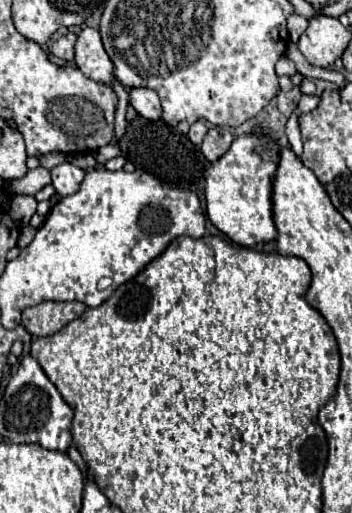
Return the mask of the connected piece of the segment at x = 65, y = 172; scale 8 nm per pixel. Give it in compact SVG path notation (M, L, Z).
M65 162L65 164L55 166L51 170L51 176L53 176L53 186L55 186L57 194L59 196L69 196L69 194L77 192L77 188L81 186L81 180L85 178L85 170Z

